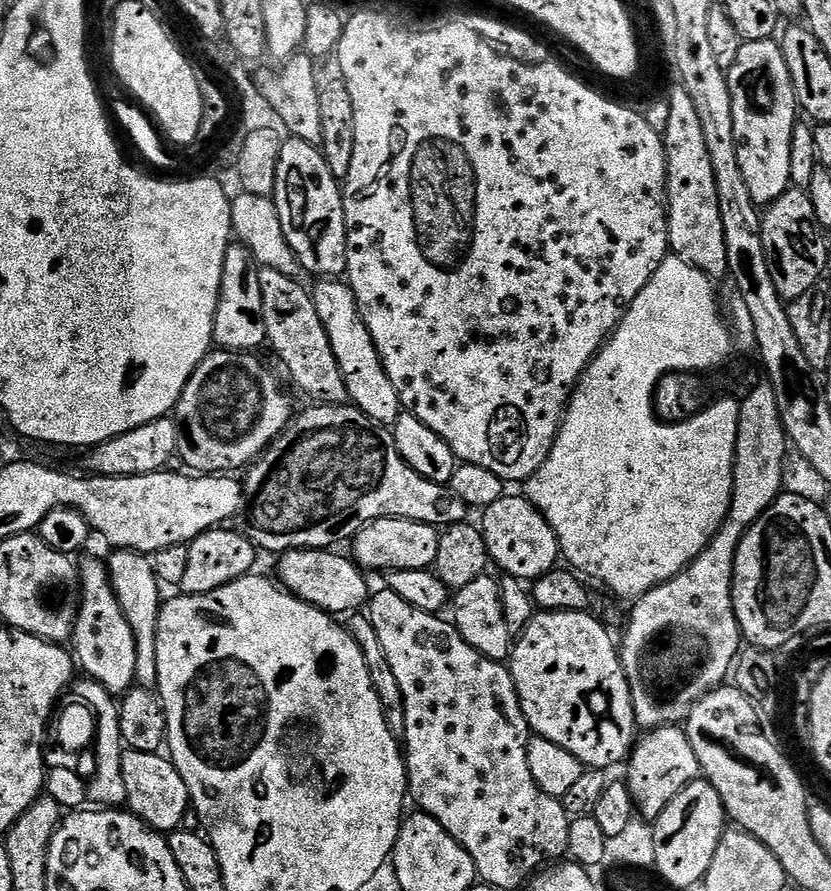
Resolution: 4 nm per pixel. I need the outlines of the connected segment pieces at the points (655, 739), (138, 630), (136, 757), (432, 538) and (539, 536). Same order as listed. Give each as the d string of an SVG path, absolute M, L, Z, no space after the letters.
M665 726L645 731L635 741L626 761L627 768L626 783L632 795L635 811L639 815L641 812L648 822L654 822L662 814L662 810L666 810L668 803L691 780L701 775L698 754L694 754L694 746L690 746L687 731L680 726Z
M116 550L111 553L112 557L107 557L108 574L112 578L112 588L116 591L118 602L122 606L122 614L126 614L126 622L130 622L130 630L134 630L134 642L138 650L138 666L136 667L136 684L141 688L155 689L158 682L158 662L156 661L156 651L158 650L158 614L162 603L162 585L156 579L152 569L152 561L147 555L127 550Z
M128 750L121 758L121 768L126 788L127 811L158 833L177 831L183 825L180 823L190 816L190 801L186 782L182 782L182 774L178 774L171 759L160 752Z
M387 516L381 520L371 520L362 531L356 533L350 547L351 555L361 568L377 568L381 574L387 574L398 570L431 569L436 562L439 541L440 532L435 524Z
M505 494L489 508L483 509L478 527L484 534L489 561L501 568L504 576L534 582L542 574L557 567L562 553L560 543L546 518L523 494Z

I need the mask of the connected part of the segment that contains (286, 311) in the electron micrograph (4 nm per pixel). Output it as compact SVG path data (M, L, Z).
M264 268L263 271L261 271L260 285L262 286L262 310L264 311L264 325L266 326L266 334L268 335L267 343L269 345L272 344L273 350L280 355L280 360L286 367L288 367L288 372L292 375L293 382L296 383L306 395L313 396L313 401L322 404L334 404L337 406L347 405L349 403L348 391L346 390L346 382L342 382L342 370L338 370L338 358L334 358L334 350L330 346L330 338L322 326L322 318L318 318L318 310L314 310L311 291L309 291L307 287L304 289L298 281L299 279L297 279L296 276L287 276L273 268Z

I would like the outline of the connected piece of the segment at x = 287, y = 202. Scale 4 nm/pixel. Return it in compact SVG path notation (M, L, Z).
M295 138L283 141L277 162L277 180L274 193L282 234L294 250L296 263L301 269L313 272L316 278L340 278L348 271L348 227L344 221L344 194L341 181L332 173L323 151L310 142Z

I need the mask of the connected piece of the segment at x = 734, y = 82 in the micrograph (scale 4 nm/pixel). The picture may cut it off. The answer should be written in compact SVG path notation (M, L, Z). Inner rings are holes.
M775 39L743 41L738 50L736 65L727 69L727 74L730 102L734 106L734 142L738 150L738 166L742 166L742 176L746 178L750 198L754 198L758 206L767 206L782 198L782 194L792 184L790 146L798 123L798 105L783 47Z

